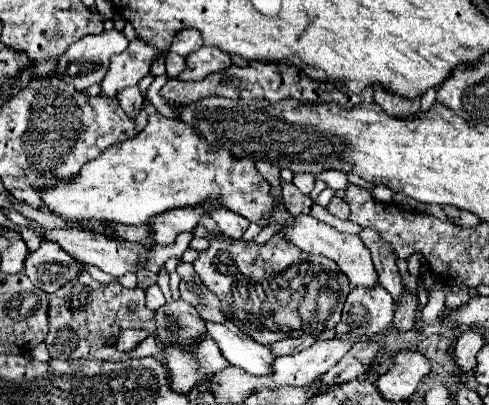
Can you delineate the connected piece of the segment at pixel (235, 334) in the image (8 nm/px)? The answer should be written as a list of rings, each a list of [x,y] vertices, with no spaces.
[[[205,320],[205,328],[215,338],[223,356],[233,366],[239,366],[245,372],[255,374],[255,376],[263,376],[263,374],[271,372],[271,364],[275,358],[273,358],[269,346],[255,342],[253,338],[243,334],[229,320],[225,320],[223,324],[215,324],[215,322]]]

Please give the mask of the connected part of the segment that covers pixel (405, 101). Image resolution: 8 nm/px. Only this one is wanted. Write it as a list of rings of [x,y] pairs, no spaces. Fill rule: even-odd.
[[[375,88],[375,98],[373,102],[377,106],[383,108],[383,112],[387,112],[389,116],[395,116],[395,118],[401,118],[401,120],[407,120],[411,116],[417,114],[419,110],[419,98],[401,98],[401,96],[395,96],[383,88]]]

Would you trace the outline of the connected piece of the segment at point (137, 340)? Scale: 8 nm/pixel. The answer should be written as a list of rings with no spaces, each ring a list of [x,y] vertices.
[[[123,330],[123,332],[119,334],[119,338],[117,338],[111,346],[115,346],[119,352],[131,352],[131,350],[135,350],[135,348],[143,342],[143,338],[147,338],[147,336],[149,336],[147,330]]]

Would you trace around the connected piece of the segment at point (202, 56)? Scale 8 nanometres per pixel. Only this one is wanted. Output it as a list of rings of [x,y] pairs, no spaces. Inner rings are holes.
[[[203,46],[197,52],[191,52],[189,56],[185,56],[185,70],[177,78],[183,82],[203,80],[207,74],[213,74],[213,72],[227,68],[227,64],[231,66],[229,54],[221,52],[219,48]]]

